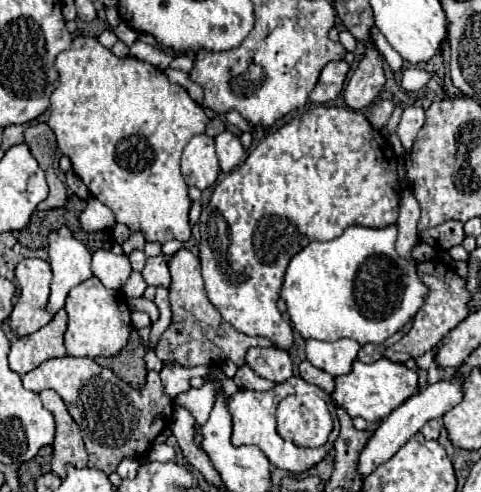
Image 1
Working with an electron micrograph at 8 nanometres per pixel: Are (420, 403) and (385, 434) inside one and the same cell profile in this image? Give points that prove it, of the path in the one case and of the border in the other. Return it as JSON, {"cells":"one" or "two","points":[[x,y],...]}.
{"cells":"one","points":[[395,426]]}

